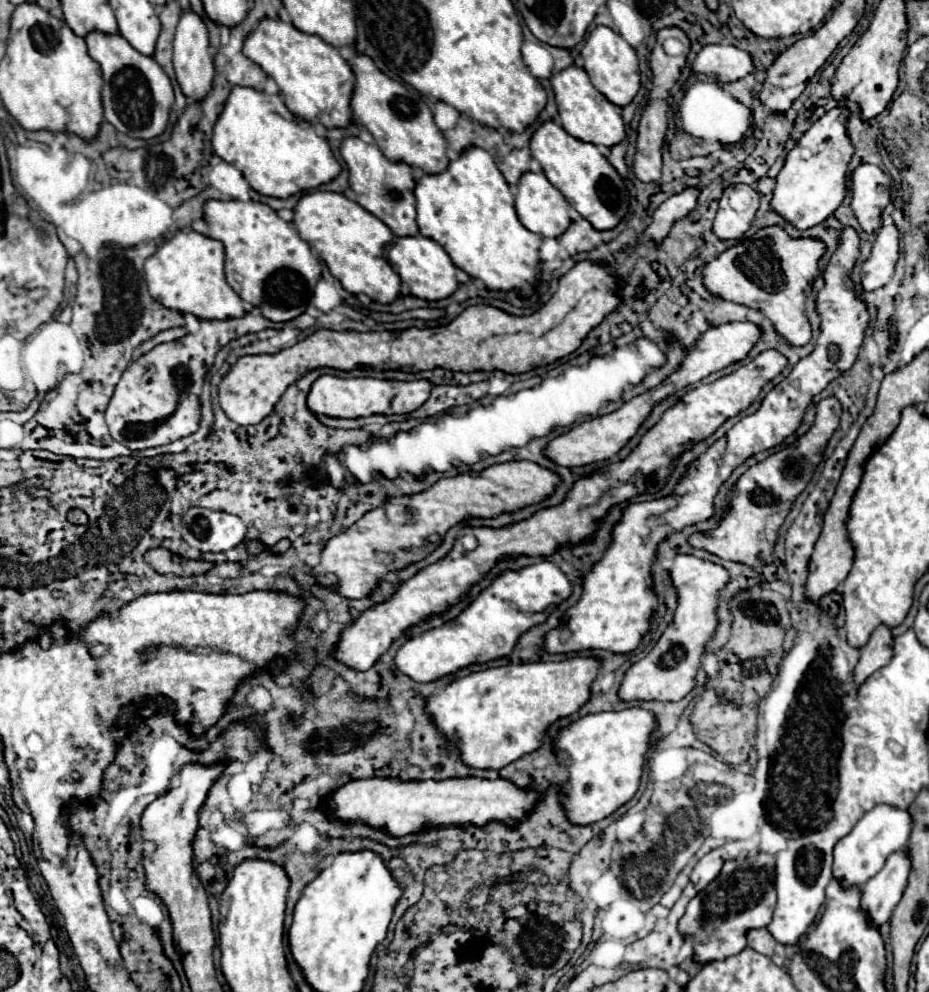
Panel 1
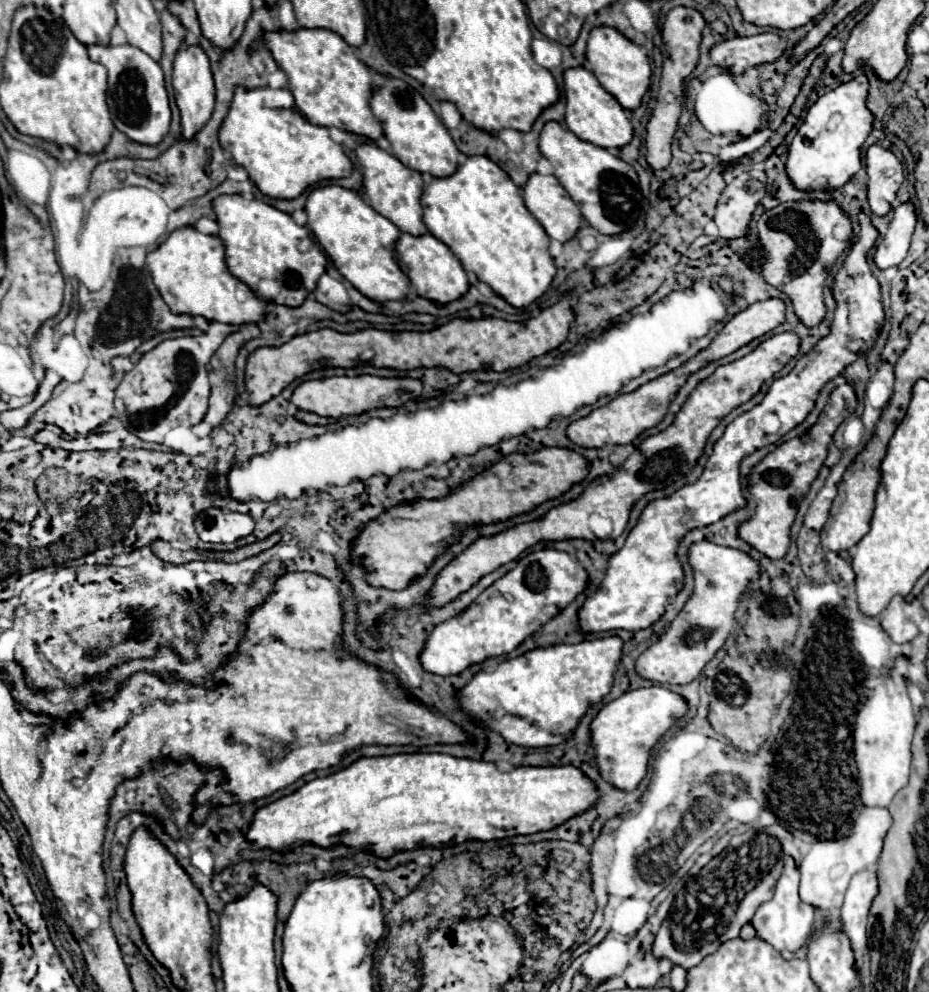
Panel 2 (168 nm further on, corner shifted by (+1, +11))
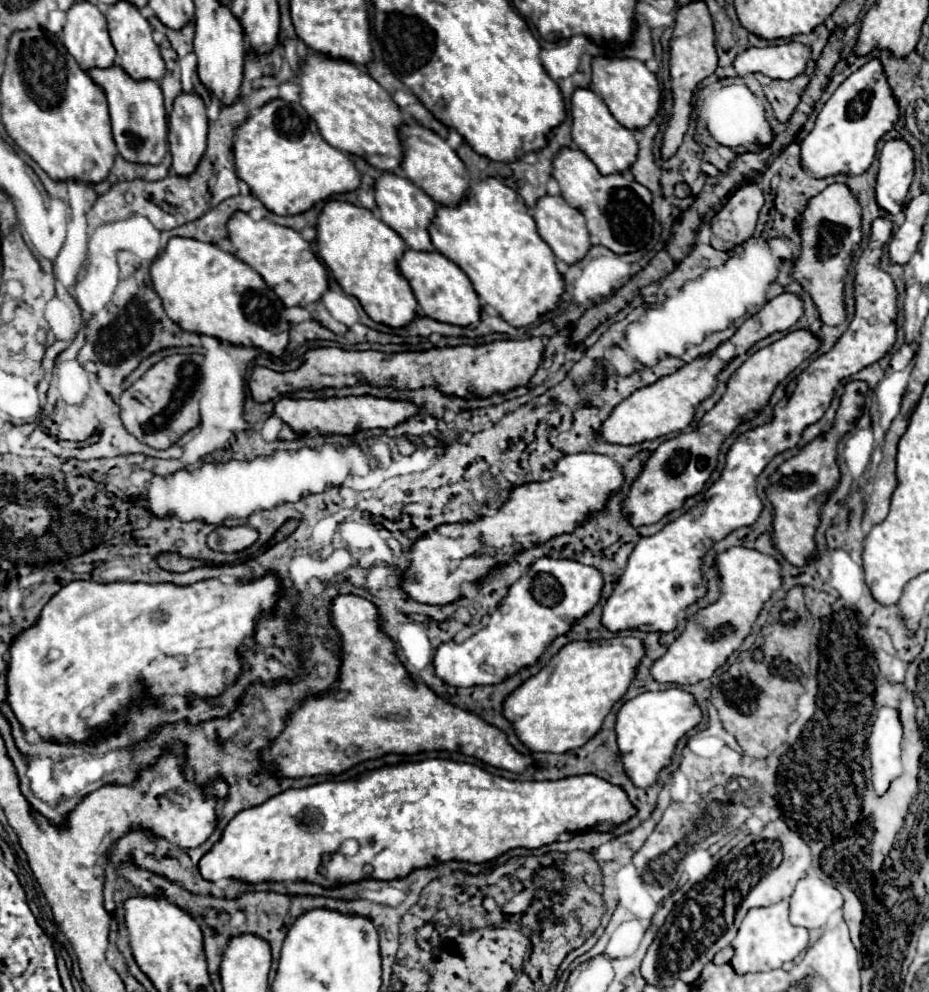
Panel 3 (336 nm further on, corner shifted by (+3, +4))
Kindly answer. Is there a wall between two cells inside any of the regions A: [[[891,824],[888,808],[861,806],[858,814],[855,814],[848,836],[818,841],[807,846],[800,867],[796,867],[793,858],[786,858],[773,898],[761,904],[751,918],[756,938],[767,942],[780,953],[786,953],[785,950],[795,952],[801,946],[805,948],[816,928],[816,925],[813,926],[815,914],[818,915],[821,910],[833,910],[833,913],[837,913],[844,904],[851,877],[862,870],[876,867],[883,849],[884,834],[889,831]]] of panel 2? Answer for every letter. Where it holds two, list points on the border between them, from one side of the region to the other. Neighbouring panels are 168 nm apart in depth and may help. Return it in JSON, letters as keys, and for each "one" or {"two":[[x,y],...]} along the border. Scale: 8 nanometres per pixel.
{"A":{"two":[[798,867],[798,897],[801,901],[810,904],[817,912]]}}

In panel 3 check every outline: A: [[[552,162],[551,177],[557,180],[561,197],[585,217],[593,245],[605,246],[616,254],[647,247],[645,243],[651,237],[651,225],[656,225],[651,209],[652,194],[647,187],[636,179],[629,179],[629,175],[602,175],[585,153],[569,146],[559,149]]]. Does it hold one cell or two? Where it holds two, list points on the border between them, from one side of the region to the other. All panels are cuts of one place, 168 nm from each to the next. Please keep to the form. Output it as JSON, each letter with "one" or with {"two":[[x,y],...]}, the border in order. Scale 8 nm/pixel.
{"A":"one"}

